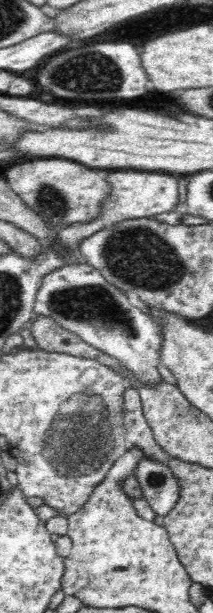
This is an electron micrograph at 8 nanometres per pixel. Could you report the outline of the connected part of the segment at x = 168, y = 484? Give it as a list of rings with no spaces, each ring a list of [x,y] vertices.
[[[146,458],[136,466],[133,477],[140,482],[143,498],[157,515],[167,516],[174,509],[180,499],[181,485],[167,463]]]

